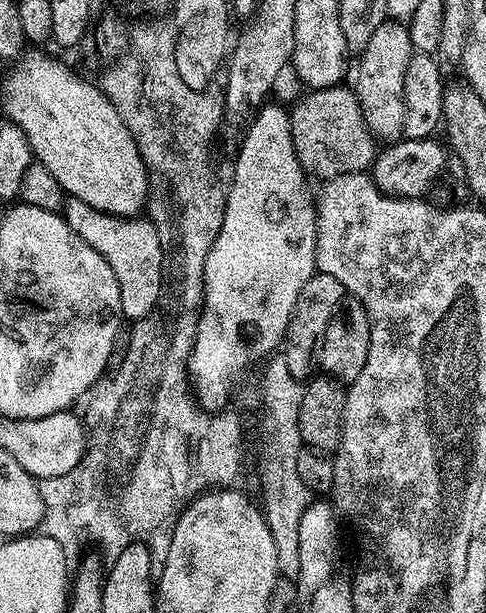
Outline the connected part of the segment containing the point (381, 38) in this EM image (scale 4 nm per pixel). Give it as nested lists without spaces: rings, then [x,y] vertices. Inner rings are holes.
[[[384,20],[381,28],[373,32],[372,39],[358,55],[359,75],[353,81],[353,89],[363,108],[367,126],[380,143],[390,144],[404,137],[405,128],[405,72],[409,60],[417,53],[411,43],[406,25],[401,21]]]

